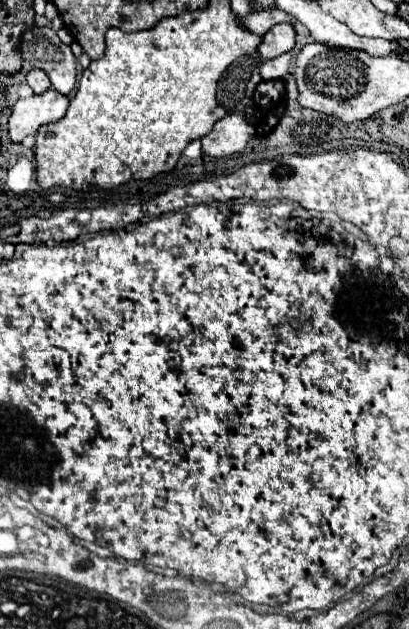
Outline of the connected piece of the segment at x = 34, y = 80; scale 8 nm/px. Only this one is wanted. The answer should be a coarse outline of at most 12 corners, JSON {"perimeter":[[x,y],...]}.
{"perimeter":[[41,69],[27,73],[27,83],[39,95],[51,87]]}

